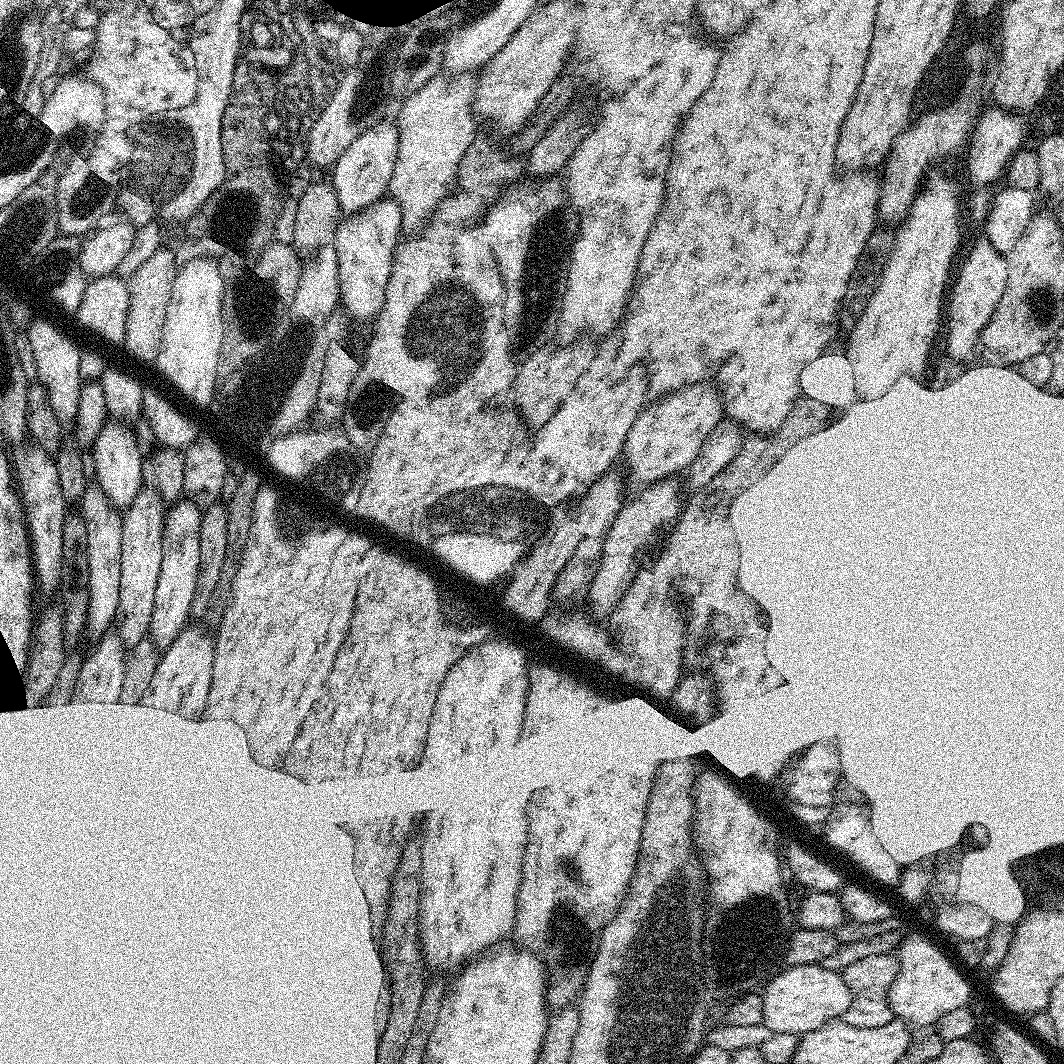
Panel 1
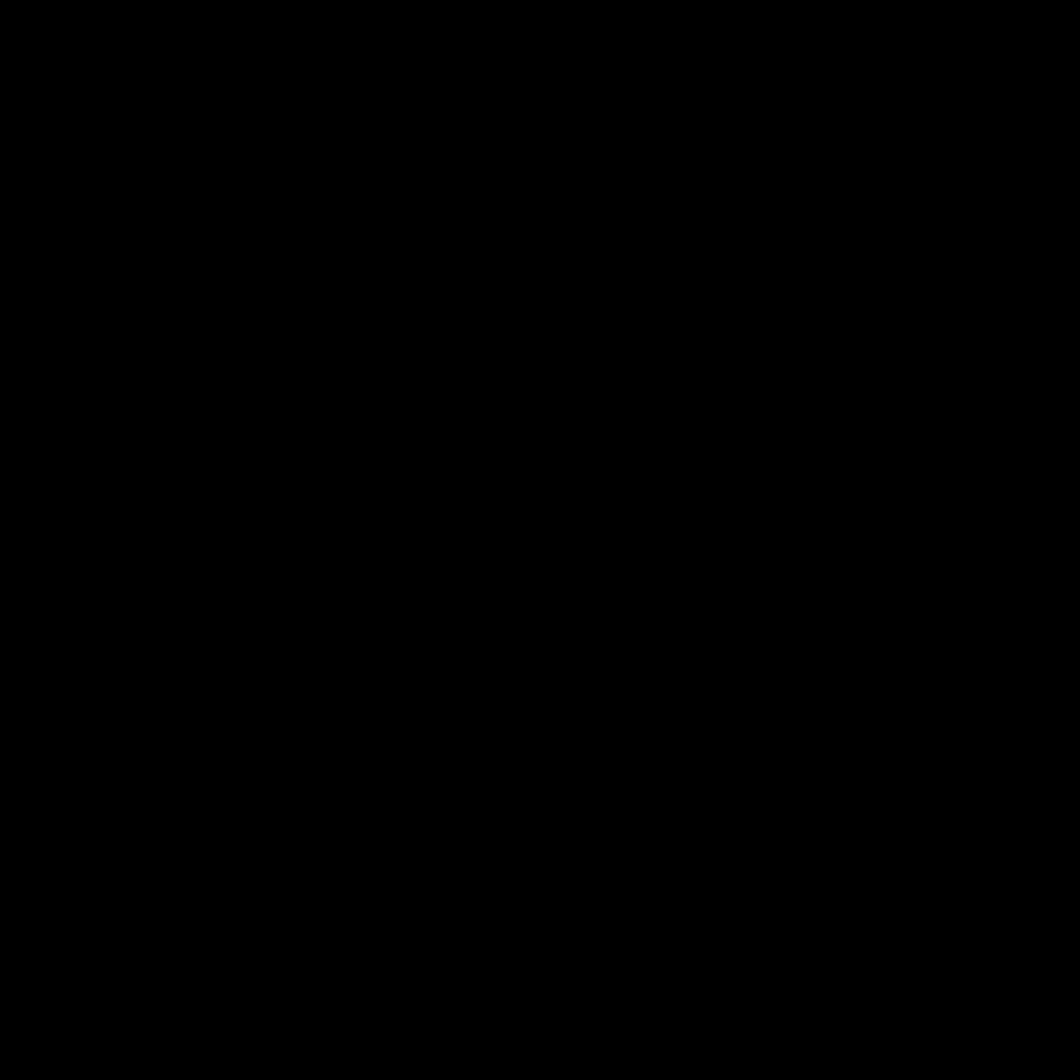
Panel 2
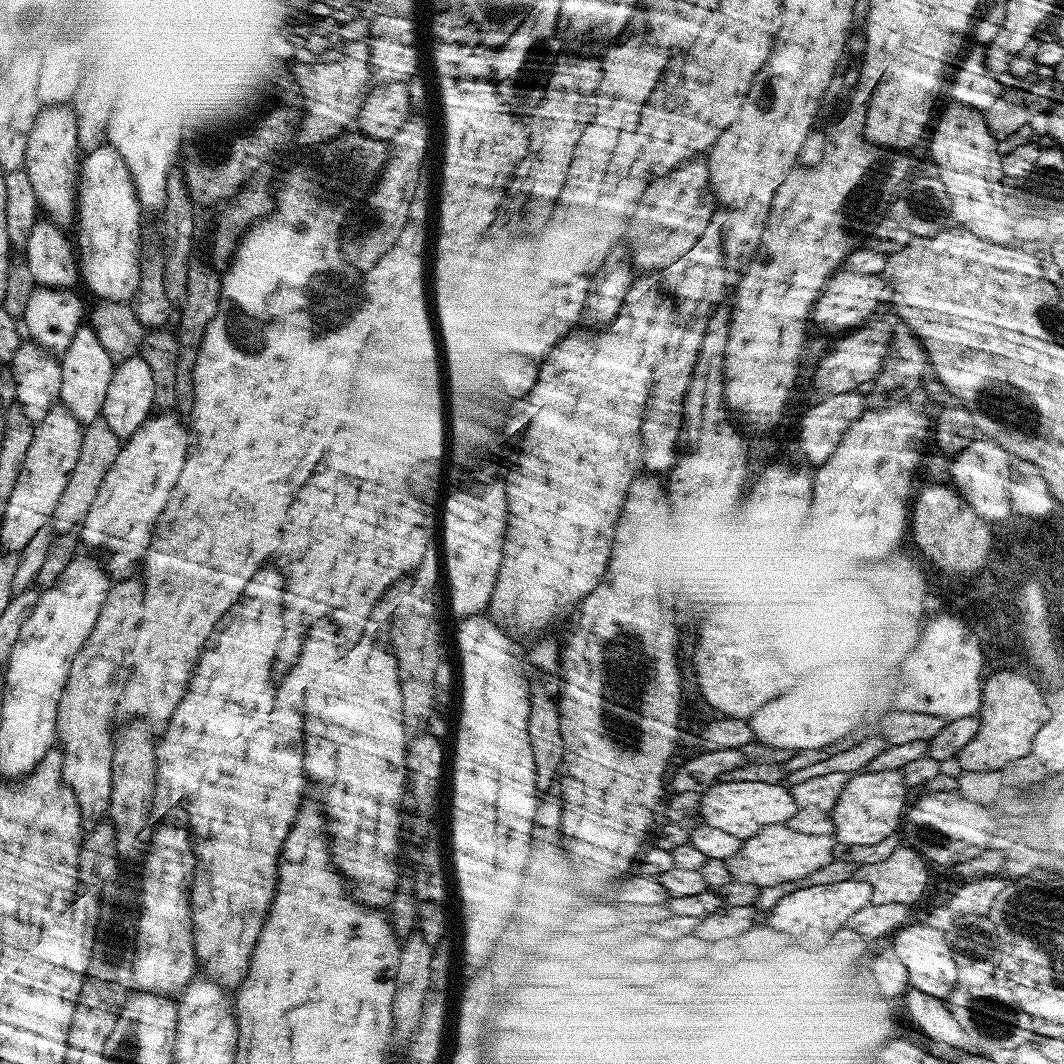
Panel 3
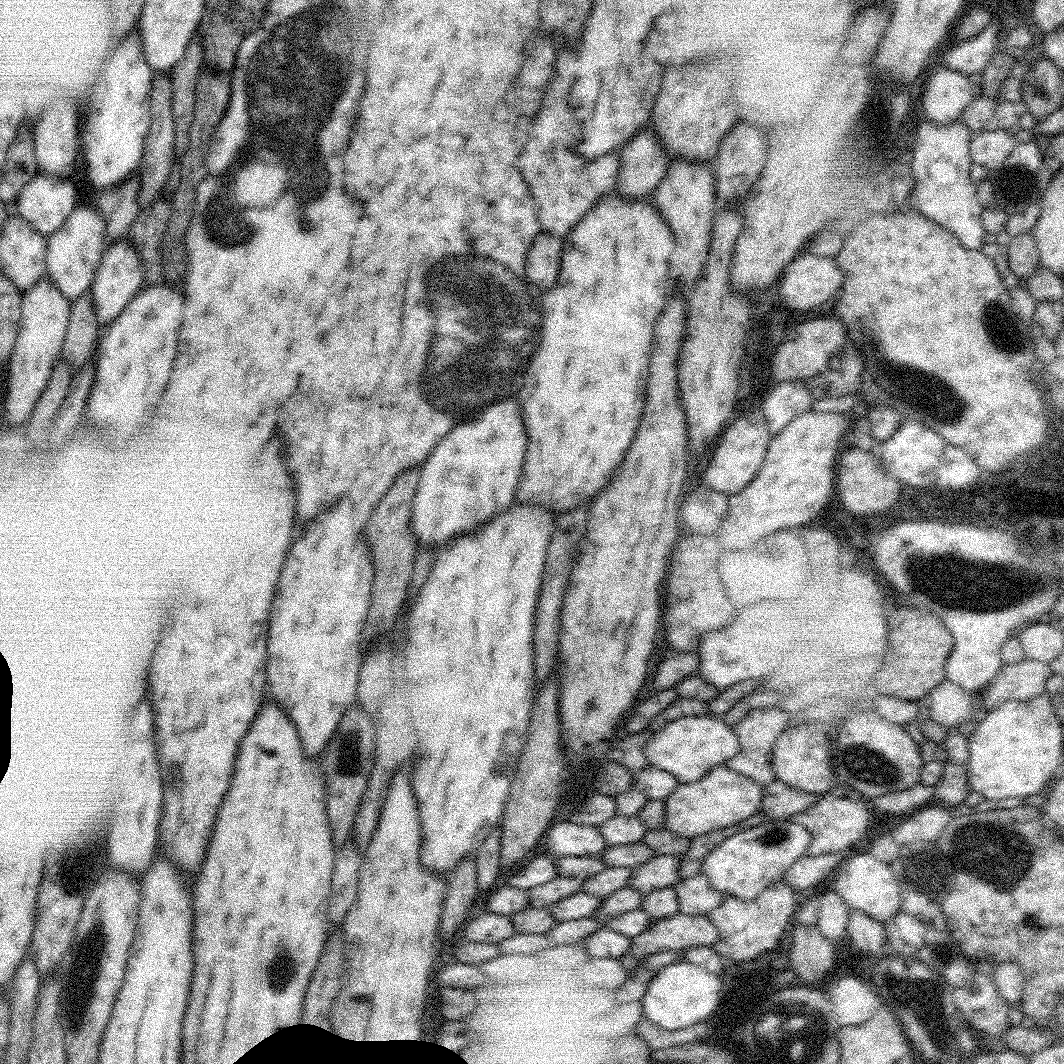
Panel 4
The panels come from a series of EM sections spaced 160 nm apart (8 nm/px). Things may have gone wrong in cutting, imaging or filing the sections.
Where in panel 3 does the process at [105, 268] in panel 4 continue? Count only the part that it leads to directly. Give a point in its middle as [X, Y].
[130, 400]

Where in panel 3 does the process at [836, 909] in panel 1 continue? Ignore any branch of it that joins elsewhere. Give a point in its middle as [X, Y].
[733, 733]

